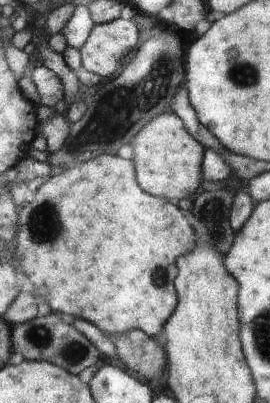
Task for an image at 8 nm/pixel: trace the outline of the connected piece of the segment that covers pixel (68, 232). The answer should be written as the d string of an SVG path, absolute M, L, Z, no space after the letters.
M99 153L90 160L72 164L64 174L60 174L62 170L55 171L36 192L36 200L20 212L21 230L16 238L20 246L16 248L24 260L24 274L28 274L54 310L92 322L104 335L127 333L136 328L155 337L176 308L176 258L197 250L194 232L174 204L140 190L132 160Z

